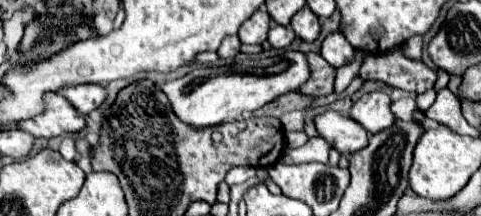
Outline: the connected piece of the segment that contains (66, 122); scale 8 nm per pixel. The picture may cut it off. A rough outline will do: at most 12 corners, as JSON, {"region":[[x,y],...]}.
{"region":[[59,93],[47,111],[19,123],[35,137],[85,129],[85,117]]}

